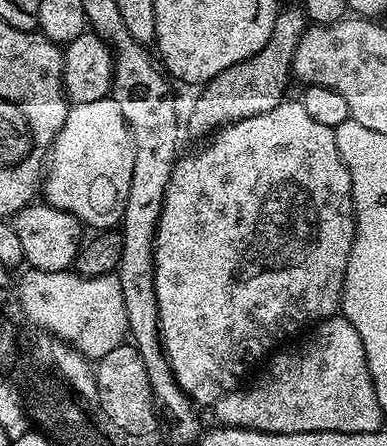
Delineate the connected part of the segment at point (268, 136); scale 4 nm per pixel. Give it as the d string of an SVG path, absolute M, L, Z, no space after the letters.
M285 101L269 113L228 123L226 127L220 127L214 132L207 141L200 151L195 151L192 155L184 154L176 159L155 234L155 285L160 337L177 385L195 405L214 405L222 395L236 390L248 378L247 370L258 359L266 360L280 346L279 339L287 339L298 331L306 332L340 310L345 269L349 265L351 246L355 240L351 174L349 169L345 169L345 161L341 161L341 153L337 153L335 129L313 121L313 117L305 113L302 102Z

